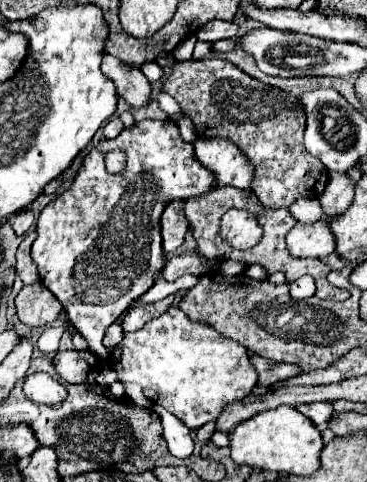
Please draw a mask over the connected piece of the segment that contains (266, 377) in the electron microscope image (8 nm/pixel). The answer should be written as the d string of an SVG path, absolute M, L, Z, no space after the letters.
M251 354L249 360L251 360L251 364L255 366L255 370L259 374L257 384L265 386L265 388L269 388L273 384L279 384L279 382L283 382L287 378L293 378L295 374L301 374L301 370L297 366L293 366L293 364L285 364L285 362L277 364L277 362L261 358L259 354Z

